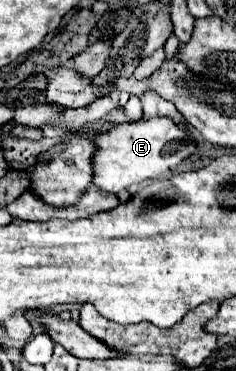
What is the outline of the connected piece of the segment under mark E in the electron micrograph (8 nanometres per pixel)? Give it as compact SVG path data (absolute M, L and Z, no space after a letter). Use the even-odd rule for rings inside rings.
M152 118L114 126L110 132L100 134L94 140L94 148L92 186L106 194L118 194L120 190L150 178L172 178L176 166L198 150L198 144L190 132L180 130L170 118Z

